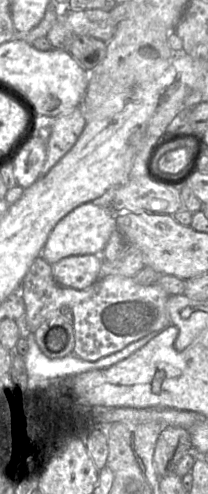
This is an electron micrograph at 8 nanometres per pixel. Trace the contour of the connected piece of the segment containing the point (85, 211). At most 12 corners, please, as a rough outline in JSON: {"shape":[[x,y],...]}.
{"shape":[[84,203],[57,223],[40,256],[53,265],[101,254],[116,217]]}

